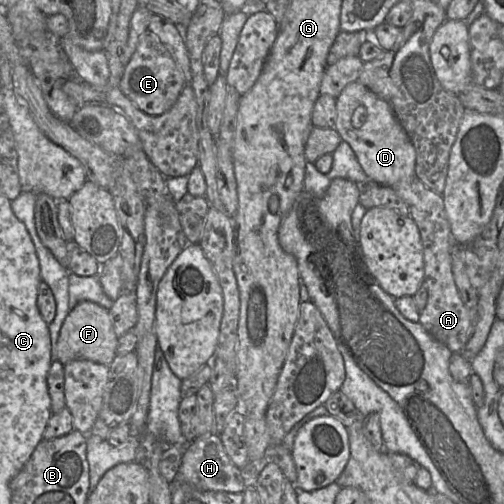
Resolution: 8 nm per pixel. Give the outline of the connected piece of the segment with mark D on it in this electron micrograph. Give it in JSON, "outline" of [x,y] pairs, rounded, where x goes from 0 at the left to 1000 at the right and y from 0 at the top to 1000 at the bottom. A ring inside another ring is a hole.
{"outline":[[[714,161],[690,167],[667,194],[665,256],[700,296],[734,359],[780,369],[823,351],[825,298],[776,208]]]}

